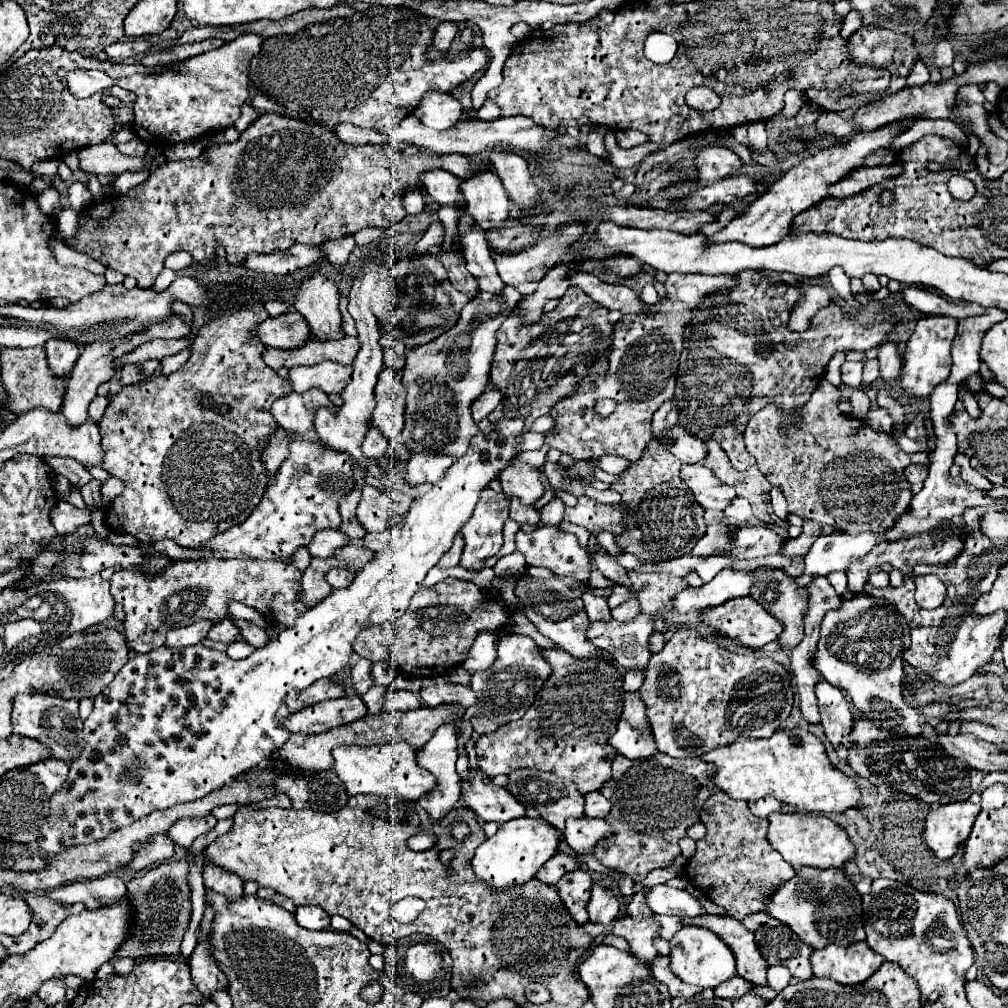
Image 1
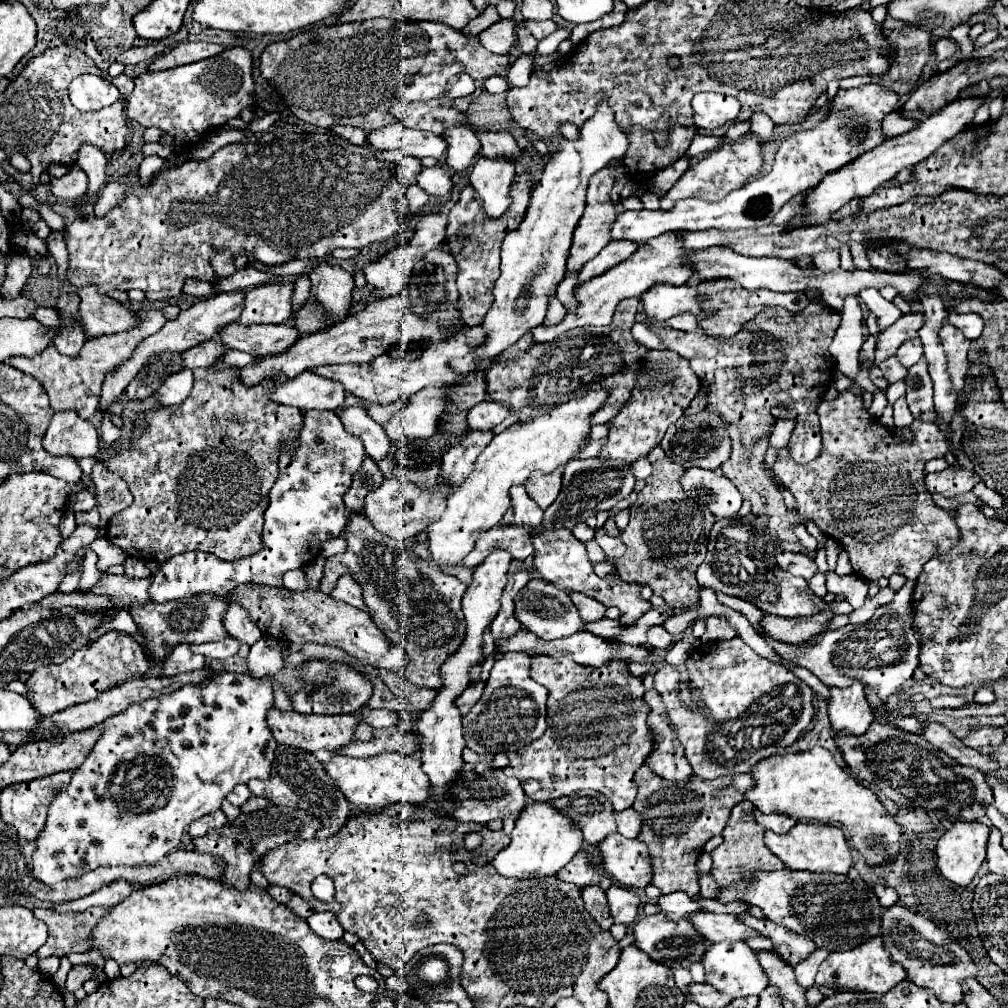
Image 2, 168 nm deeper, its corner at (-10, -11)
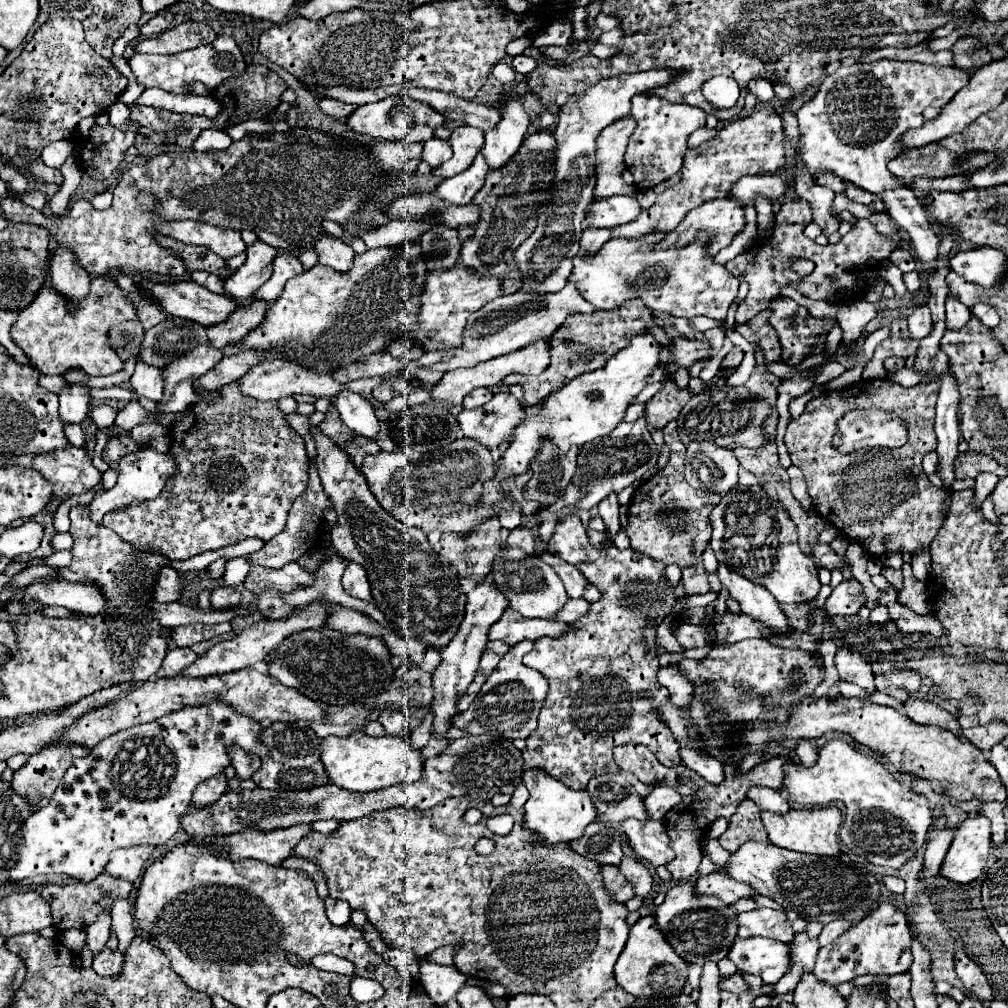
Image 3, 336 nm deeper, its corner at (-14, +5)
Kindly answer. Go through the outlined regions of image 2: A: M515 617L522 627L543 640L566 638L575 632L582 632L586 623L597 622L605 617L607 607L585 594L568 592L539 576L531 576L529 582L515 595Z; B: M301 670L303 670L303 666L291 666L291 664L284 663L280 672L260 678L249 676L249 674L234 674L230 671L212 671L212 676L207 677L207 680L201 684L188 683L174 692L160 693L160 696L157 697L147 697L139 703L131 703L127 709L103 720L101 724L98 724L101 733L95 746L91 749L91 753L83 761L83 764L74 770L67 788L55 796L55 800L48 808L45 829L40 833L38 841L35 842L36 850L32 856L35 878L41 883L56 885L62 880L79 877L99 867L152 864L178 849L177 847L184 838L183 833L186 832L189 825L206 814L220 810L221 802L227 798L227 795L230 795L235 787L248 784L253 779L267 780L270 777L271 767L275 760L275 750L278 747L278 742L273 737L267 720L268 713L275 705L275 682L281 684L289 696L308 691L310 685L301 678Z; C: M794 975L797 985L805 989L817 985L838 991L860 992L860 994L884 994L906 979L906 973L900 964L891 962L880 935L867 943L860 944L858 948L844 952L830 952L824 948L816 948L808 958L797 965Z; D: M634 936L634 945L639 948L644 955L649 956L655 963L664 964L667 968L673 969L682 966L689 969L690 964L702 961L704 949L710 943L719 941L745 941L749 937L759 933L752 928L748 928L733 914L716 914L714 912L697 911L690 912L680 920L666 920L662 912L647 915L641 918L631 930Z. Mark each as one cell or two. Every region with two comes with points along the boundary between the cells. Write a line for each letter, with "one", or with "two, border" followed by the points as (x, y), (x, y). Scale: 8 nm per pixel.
A: two, border (569, 592), (570, 598), (577, 606), (579, 614), (586, 622)
B: one
C: two, border (830, 952), (818, 965), (814, 977), (815, 984)
D: two, border (686, 916), (687, 921), (709, 943)

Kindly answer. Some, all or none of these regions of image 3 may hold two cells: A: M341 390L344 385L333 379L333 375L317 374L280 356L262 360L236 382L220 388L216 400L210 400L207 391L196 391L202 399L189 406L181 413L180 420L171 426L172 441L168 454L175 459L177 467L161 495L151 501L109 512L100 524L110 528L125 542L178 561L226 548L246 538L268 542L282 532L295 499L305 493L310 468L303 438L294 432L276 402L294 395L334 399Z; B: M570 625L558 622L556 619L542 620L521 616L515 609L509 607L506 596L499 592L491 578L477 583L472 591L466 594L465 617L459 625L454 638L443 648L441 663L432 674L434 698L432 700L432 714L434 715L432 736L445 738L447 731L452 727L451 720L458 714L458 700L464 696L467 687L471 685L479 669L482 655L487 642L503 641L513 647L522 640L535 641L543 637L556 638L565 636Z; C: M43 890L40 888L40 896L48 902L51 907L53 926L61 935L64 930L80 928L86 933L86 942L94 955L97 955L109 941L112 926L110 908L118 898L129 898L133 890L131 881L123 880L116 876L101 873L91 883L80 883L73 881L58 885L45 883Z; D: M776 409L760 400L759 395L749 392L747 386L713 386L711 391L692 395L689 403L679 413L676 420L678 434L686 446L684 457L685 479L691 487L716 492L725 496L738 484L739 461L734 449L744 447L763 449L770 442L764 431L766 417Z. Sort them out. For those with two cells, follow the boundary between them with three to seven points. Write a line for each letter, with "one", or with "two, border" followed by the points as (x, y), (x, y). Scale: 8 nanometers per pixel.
A: two, border (236, 382), (238, 390), (242, 395), (261, 401), (276, 401)
B: two, border (508, 606), (490, 626), (487, 633), (489, 640)
C: two, border (109, 909), (104, 908), (96, 919), (83, 930)
D: two, border (688, 443), (694, 440), (710, 440), (732, 451)

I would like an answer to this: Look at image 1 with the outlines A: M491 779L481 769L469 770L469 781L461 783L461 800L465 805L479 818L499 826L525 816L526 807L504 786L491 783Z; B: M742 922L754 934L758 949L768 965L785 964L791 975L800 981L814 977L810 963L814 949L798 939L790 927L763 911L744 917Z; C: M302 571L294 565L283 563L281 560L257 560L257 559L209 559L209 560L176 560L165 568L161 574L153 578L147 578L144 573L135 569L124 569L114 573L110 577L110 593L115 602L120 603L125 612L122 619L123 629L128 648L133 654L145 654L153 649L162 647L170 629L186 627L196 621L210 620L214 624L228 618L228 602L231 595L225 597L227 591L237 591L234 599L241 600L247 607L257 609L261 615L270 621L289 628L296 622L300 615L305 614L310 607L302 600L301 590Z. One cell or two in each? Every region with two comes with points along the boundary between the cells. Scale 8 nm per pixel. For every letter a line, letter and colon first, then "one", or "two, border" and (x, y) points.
A: one
B: one
C: one

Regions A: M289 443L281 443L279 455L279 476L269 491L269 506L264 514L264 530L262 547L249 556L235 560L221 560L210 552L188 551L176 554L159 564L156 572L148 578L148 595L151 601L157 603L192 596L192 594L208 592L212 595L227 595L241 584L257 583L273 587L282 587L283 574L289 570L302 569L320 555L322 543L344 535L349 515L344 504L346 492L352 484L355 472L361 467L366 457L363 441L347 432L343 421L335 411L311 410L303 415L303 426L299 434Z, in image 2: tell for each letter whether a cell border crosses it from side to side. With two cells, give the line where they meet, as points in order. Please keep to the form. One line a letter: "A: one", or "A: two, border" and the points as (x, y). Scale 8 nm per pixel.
A: one

